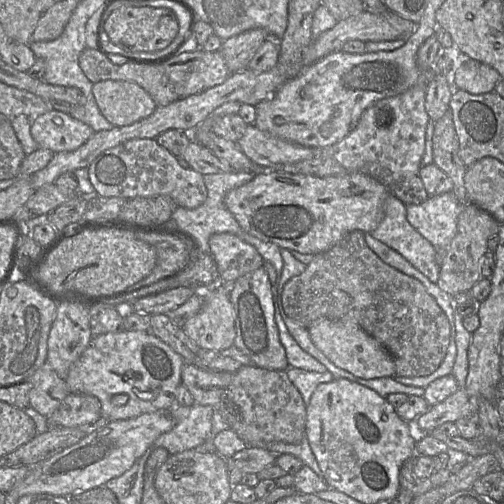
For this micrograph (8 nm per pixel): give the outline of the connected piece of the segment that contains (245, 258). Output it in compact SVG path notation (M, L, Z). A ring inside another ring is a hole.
M217 233L209 238L219 276L219 283L231 285L240 276L264 265L264 259L256 248L231 233Z

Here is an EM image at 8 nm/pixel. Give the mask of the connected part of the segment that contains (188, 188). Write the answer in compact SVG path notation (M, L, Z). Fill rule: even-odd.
M132 139L102 152L88 166L89 179L103 197L151 197L167 195L177 206L194 209L207 198L204 175L183 168L178 158L158 144L156 139Z

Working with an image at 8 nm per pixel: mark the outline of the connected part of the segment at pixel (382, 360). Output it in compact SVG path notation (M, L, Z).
M319 319L308 328L313 344L334 365L362 379L395 376L395 363L389 351L352 319Z

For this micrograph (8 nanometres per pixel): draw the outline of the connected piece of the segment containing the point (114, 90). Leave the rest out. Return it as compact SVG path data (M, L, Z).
M131 81L97 82L93 84L92 92L100 112L115 127L142 120L157 108L152 97Z

